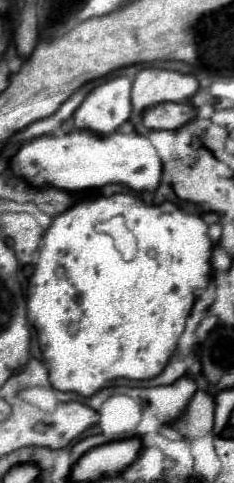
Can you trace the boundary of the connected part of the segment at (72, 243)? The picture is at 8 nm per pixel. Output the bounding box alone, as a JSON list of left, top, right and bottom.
[27,194,213,398]

